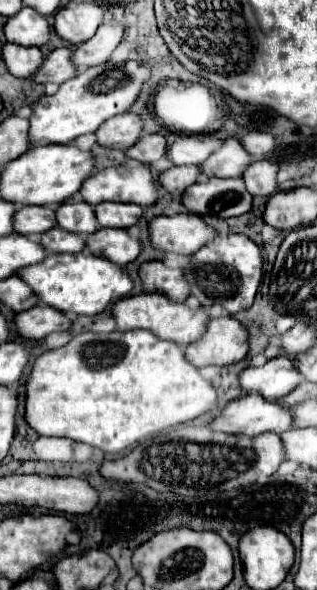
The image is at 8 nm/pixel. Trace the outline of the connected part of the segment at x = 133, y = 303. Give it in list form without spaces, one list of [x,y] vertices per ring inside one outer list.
[[[140,293],[140,295],[132,295],[132,297],[122,297],[114,303],[112,317],[116,321],[118,331],[148,329],[156,337],[166,339],[166,341],[174,341],[182,347],[198,341],[198,337],[202,337],[206,321],[208,321],[208,315],[202,309],[188,309],[182,303],[172,303],[160,293]]]

